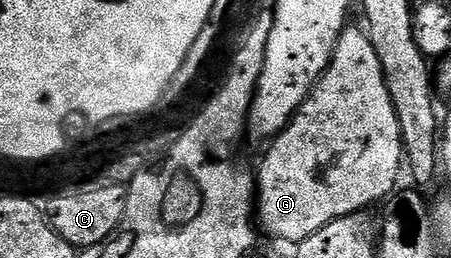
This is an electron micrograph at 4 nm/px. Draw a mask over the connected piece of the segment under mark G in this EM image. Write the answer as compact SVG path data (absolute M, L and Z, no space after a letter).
M353 24L344 27L339 35L337 46L331 55L330 66L322 74L322 78L315 84L313 91L307 96L305 102L296 112L295 117L290 120L287 127L270 141L267 153L263 156L263 161L257 167L257 224L271 236L276 236L279 240L292 240L298 242L309 238L321 230L322 226L335 221L339 217L345 217L349 213L364 211L369 205L380 200L384 201L394 193L395 179L399 171L399 166L404 161L405 153L403 150L403 135L400 133L400 122L393 108L392 96L387 90L387 83L384 80L384 72L381 70L380 59L377 58L376 50L372 42L367 37L366 31L362 27L355 27Z

